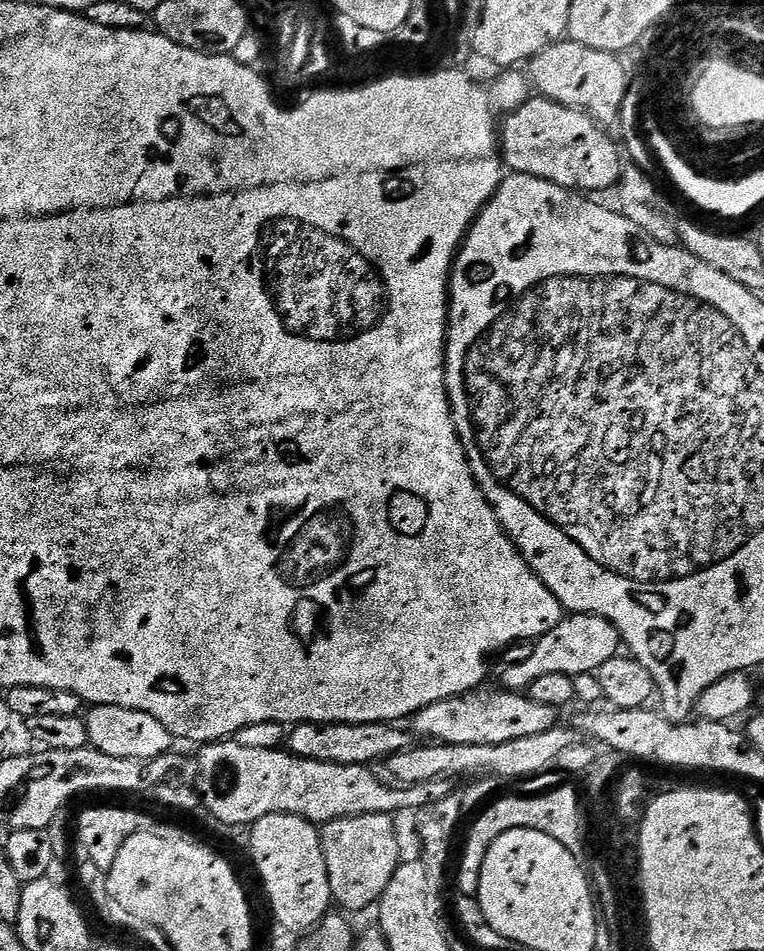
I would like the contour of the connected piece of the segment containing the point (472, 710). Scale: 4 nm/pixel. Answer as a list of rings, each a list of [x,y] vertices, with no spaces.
[[[473,690],[463,692],[461,696],[446,698],[442,702],[434,702],[426,706],[422,711],[411,717],[411,731],[417,732],[420,736],[425,736],[425,741],[435,742],[440,746],[495,746],[495,744],[505,744],[521,740],[534,734],[553,731],[557,727],[556,716],[558,709],[554,706],[544,706],[542,702],[534,702],[527,694],[518,696],[514,692],[484,692],[485,690]]]

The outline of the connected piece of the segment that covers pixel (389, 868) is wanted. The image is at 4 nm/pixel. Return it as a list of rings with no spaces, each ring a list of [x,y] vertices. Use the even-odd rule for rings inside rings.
[[[367,812],[365,816],[344,816],[341,820],[331,820],[319,829],[332,898],[337,905],[341,904],[341,909],[349,908],[344,910],[352,913],[360,912],[371,904],[373,907],[400,867],[400,840],[396,837],[392,820],[393,817],[388,814]]]

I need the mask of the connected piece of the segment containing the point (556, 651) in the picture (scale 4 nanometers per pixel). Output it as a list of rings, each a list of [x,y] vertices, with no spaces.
[[[573,613],[553,625],[532,647],[532,653],[524,665],[513,670],[514,679],[531,682],[537,676],[560,675],[579,678],[582,674],[595,673],[596,669],[606,662],[617,659],[619,652],[616,651],[621,651],[622,641],[619,633],[604,617],[593,613]]]

